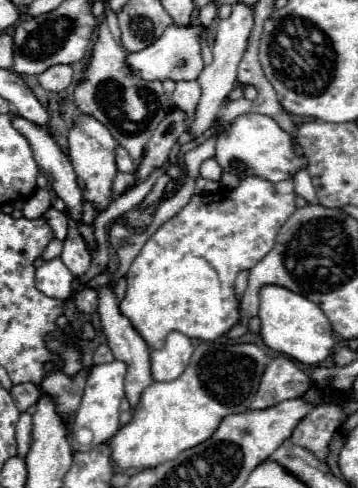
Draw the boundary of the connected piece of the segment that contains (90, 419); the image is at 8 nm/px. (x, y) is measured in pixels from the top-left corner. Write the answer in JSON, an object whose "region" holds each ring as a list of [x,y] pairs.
{"region":[[[113,360],[109,364],[97,364],[91,368],[91,372],[87,376],[85,390],[83,390],[81,406],[75,412],[75,422],[73,422],[73,431],[70,437],[74,452],[91,450],[97,444],[103,444],[109,438],[113,438],[115,432],[119,430],[119,404],[125,396],[125,392],[123,392],[125,372],[127,372],[127,364],[121,360]]]}

